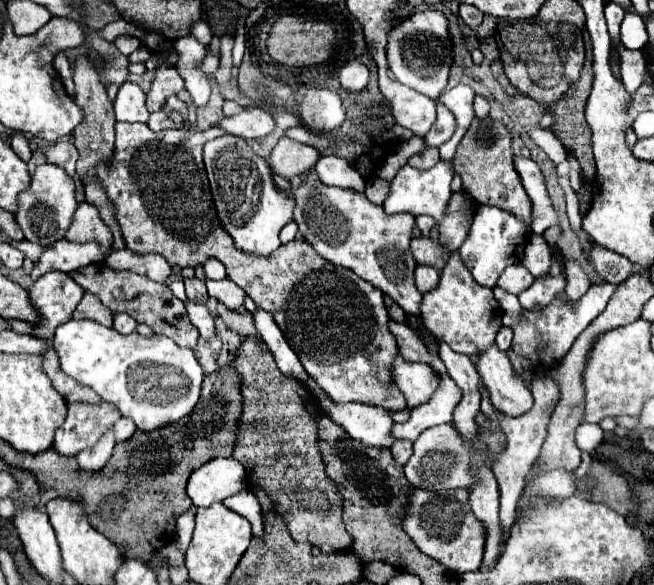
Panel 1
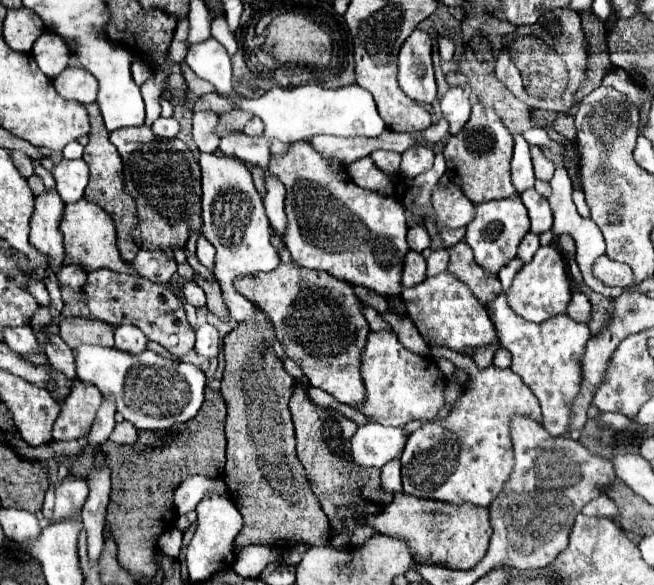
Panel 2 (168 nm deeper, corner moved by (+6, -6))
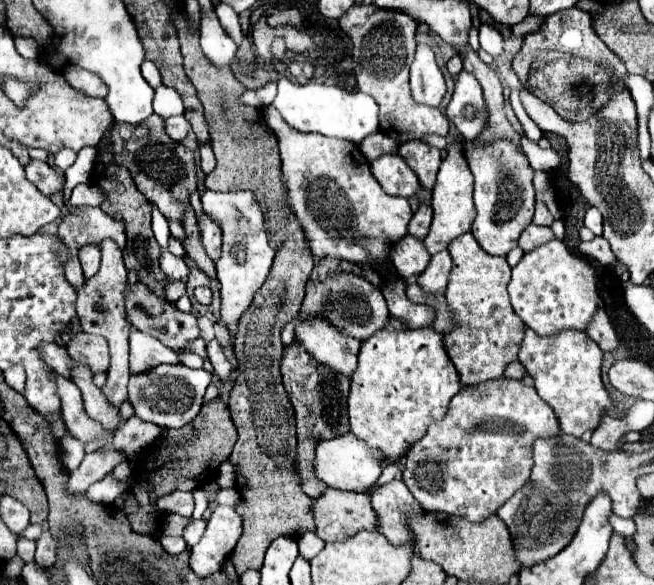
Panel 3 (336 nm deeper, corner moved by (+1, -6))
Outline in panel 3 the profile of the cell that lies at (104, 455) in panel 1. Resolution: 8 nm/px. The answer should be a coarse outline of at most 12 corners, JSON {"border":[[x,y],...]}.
{"border":[[115,242],[101,244],[101,270],[77,290],[81,328],[109,342],[101,388],[115,408],[127,398],[127,268]]}

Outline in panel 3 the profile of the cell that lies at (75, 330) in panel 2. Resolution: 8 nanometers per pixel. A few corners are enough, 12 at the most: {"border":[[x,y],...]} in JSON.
{"border":[[77,332],[67,344],[71,358],[93,372],[109,368],[103,336]]}

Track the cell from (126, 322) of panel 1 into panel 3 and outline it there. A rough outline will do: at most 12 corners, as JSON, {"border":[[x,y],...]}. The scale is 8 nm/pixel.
{"border":[[131,330],[131,372],[177,364],[177,352],[157,338]]}

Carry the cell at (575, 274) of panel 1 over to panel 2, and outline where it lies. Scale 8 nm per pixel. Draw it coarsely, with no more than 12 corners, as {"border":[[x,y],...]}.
{"border":[[576,292],[568,316],[576,322],[590,322],[590,300]]}

